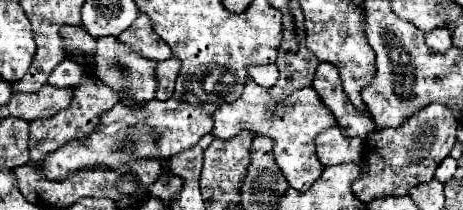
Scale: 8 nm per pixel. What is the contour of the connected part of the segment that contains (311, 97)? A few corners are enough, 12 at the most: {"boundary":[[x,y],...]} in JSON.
{"boundary":[[246,82],[214,112],[216,138],[270,136],[288,184],[322,174],[314,138],[338,122],[312,86],[278,102]]}

